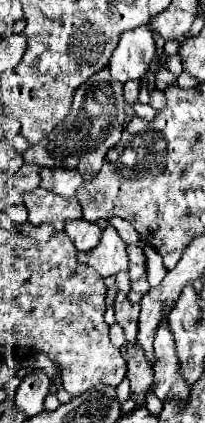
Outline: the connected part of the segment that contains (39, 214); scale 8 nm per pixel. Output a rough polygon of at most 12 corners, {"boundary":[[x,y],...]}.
{"boundary":[[43,187],[25,193],[31,225],[63,231],[81,217],[75,197]]}

